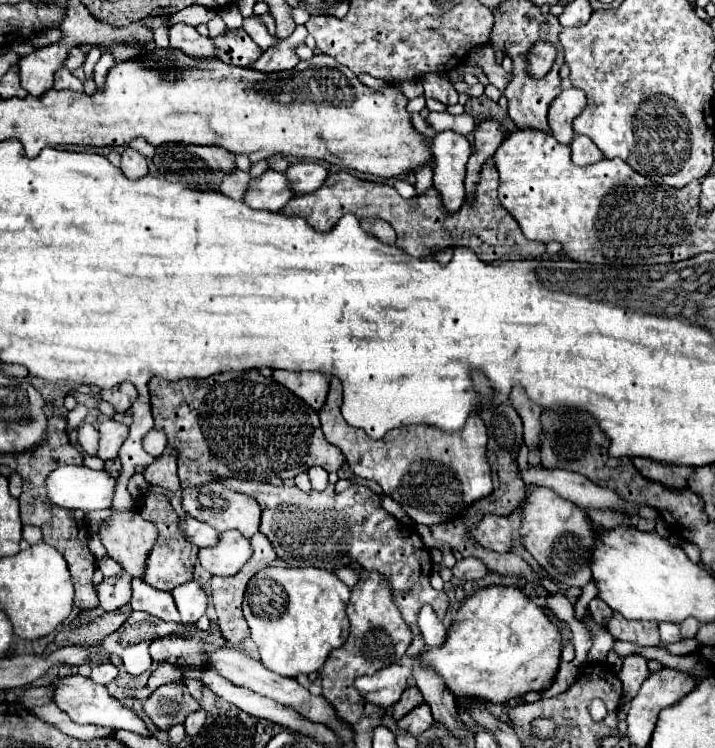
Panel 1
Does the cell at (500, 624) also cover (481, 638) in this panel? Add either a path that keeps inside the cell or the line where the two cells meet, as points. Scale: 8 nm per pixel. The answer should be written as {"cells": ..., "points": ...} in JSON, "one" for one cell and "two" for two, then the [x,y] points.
{"cells":"one","points":[[490,630]]}

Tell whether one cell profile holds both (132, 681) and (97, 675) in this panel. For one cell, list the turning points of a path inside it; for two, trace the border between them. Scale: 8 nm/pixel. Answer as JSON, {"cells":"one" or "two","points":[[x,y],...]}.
{"cells":"two","points":[[110,660],[111,663],[115,664],[119,670],[118,677],[115,679],[115,681]]}

